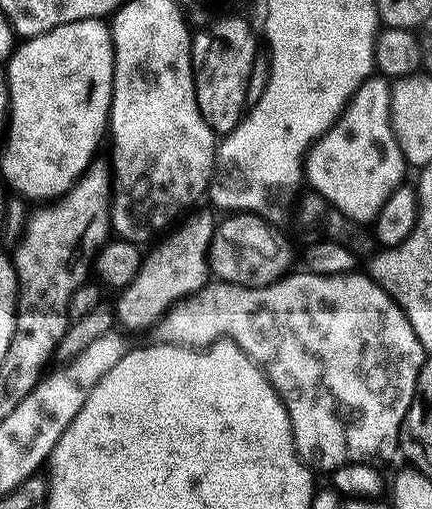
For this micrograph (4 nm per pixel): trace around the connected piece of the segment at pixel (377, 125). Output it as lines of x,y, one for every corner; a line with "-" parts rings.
380,75
367,78
345,105
345,110
333,126
309,146
303,162
303,177
306,182
309,180
308,188
318,193
332,208
362,223
372,223
379,215
383,203
387,203
387,199
391,199
394,191
406,180
405,157
399,151
399,143
393,134
393,124
389,122
390,88
390,82

